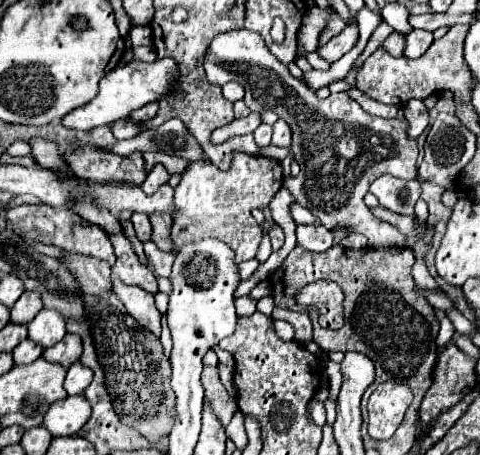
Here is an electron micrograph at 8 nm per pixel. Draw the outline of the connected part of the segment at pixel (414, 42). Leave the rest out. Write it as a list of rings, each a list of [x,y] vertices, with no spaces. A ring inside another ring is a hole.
[[[413,29],[405,34],[406,46],[404,56],[415,59],[422,56],[434,41],[433,32],[424,29]]]

